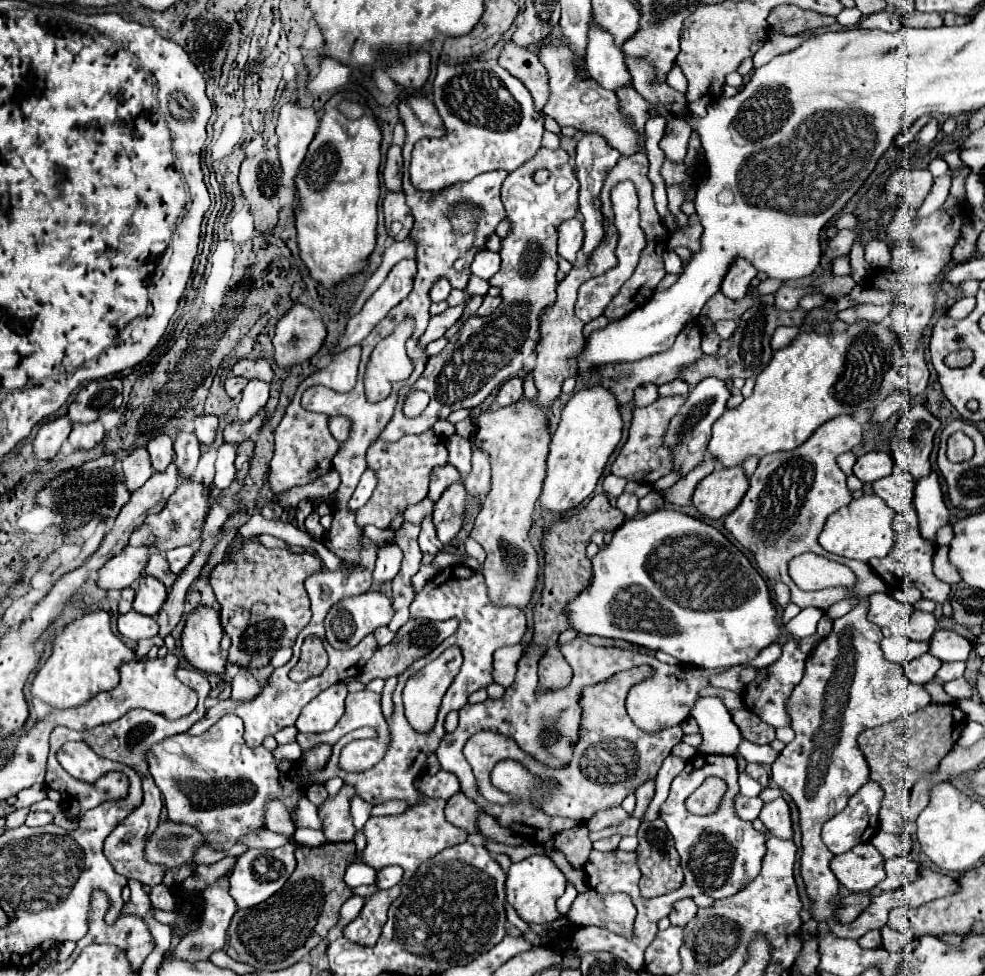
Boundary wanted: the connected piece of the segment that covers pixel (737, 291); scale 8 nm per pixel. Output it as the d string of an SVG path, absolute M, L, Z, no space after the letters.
M737 261L737 265L733 265L733 269L729 269L729 273L725 275L721 291L729 299L739 301L745 297L747 287L755 275L757 275L757 271L751 265L747 265L747 261Z

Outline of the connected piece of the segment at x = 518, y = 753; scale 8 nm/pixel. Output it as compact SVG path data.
M493 731L475 733L467 741L463 753L465 753L469 765L473 767L473 775L475 775L479 793L489 803L503 803L505 805L505 801L509 801L509 797L505 797L505 793L501 793L499 789L493 789L493 783L489 781L493 765L497 761L501 761L503 757L517 757L517 761L525 761L525 765L529 765L529 769L533 769L541 775L549 769L543 763L535 761L529 753L525 753L513 739L509 739L501 733L493 733Z

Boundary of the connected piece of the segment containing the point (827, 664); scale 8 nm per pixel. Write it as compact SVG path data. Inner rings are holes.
M857 597L857 605L847 615L835 621L831 635L817 645L811 657L807 657L805 677L801 685L789 697L789 715L793 717L791 727L795 731L795 739L789 745L785 745L785 749L779 753L777 761L771 767L771 779L777 783L779 789L787 791L799 807L799 815L801 815L799 825L803 835L801 875L805 879L807 893L813 901L811 913L815 921L827 921L833 917L835 905L831 901L839 891L839 881L829 867L835 855L821 841L821 827L827 819L843 811L847 801L869 781L869 765L857 745L857 735L867 727L877 727L887 723L887 719L913 715L931 703L931 697L923 685L909 683L901 665L893 665L885 661L881 651L881 639L883 639L881 627L867 621L867 611L869 611L867 597Z

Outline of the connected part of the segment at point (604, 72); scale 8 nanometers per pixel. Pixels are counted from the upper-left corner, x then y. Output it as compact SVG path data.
M597 25L589 29L587 73L599 87L609 91L631 85L631 73L621 61L621 53L613 49L613 39L603 29L597 29Z

